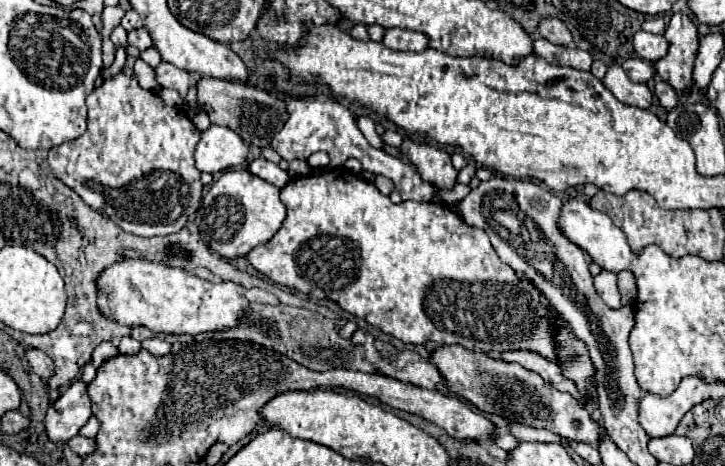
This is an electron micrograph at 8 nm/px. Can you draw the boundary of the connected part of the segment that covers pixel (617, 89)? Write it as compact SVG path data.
M611 64L601 82L605 84L605 88L609 88L609 92L613 92L617 100L621 100L621 104L629 104L629 106L645 108L645 110L651 106L653 94L647 88L647 84L631 82L625 70L621 68L621 64Z

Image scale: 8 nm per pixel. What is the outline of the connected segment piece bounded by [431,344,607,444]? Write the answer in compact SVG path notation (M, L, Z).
M457 344L435 350L431 362L439 368L449 390L475 404L481 412L497 414L509 422L517 422L533 428L545 428L559 434L563 440L573 440L573 442L597 444L601 436L607 436L605 428L601 428L601 424L597 424L591 418L591 414L579 400L575 400L567 392L555 390L539 374L529 372L519 364L493 360L487 358L485 354L465 350L463 346Z

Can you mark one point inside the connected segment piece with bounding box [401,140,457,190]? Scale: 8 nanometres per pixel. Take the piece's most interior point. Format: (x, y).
(435, 167)

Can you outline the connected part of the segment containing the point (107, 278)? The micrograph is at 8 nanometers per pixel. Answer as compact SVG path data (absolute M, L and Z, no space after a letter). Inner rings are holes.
M121 260L97 276L97 310L123 326L145 326L157 334L201 334L237 326L247 300L233 282L209 282L149 260Z

